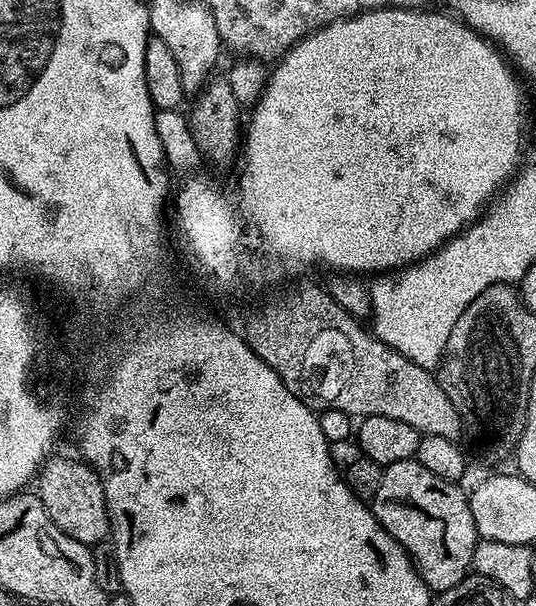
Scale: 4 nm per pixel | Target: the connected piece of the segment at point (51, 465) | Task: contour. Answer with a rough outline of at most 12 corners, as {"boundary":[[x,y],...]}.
{"boundary":[[48,458],[35,493],[57,528],[110,535],[103,482],[77,458]]}

